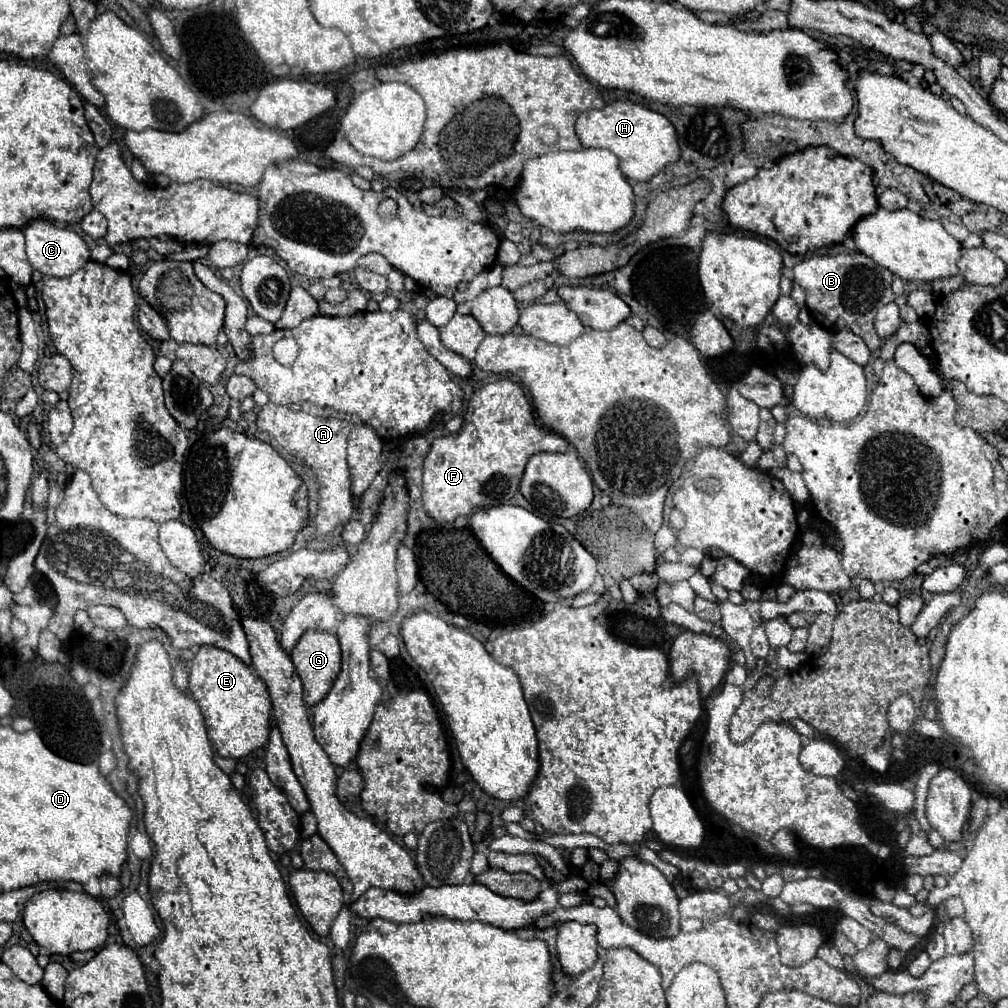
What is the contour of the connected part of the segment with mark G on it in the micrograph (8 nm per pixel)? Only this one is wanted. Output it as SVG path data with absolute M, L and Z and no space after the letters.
M306 630L302 634L302 638L298 640L298 644L292 648L290 652L296 674L300 676L302 684L304 684L304 702L308 706L318 704L326 692L330 690L332 682L336 680L338 672L340 672L340 644L338 638L334 634L328 632L316 632L316 630Z

